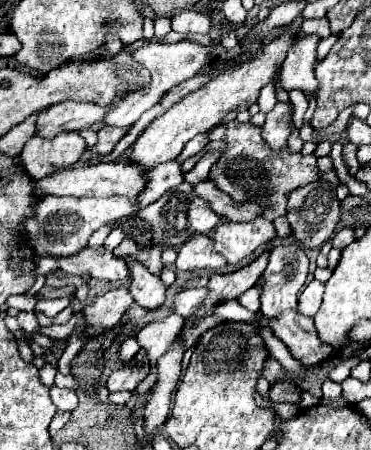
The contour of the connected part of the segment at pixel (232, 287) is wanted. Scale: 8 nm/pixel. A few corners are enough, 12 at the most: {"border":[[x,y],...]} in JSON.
{"border":[[268,252],[228,274],[214,272],[204,310],[212,304],[238,298],[252,288],[266,266]]}

